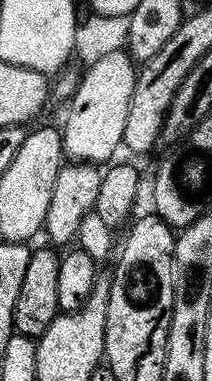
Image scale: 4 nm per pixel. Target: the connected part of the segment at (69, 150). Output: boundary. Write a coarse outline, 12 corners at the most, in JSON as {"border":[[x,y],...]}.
{"border":[[128,51],[80,73],[63,152],[109,162],[139,68]]}

